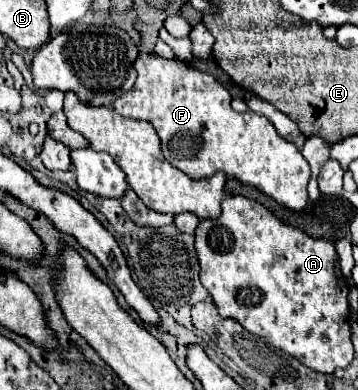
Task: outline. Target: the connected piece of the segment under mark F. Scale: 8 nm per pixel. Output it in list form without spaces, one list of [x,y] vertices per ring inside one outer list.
[[[140,52],[134,62],[134,68],[138,72],[136,84],[130,92],[122,94],[122,98],[114,102],[114,108],[124,118],[150,122],[160,136],[162,154],[172,166],[176,166],[178,170],[196,180],[210,178],[214,172],[222,170],[228,176],[238,178],[242,184],[256,186],[258,190],[262,190],[288,210],[300,212],[306,206],[308,202],[306,184],[310,180],[310,166],[302,152],[292,142],[284,140],[268,118],[254,114],[250,110],[244,114],[234,112],[230,106],[232,96],[228,94],[228,90],[220,82],[216,82],[210,74],[198,72],[184,60],[168,60],[154,52]]]

